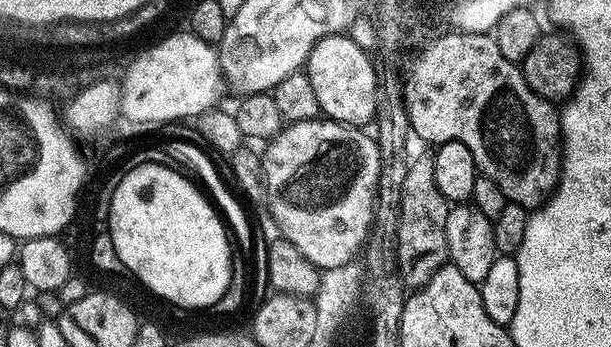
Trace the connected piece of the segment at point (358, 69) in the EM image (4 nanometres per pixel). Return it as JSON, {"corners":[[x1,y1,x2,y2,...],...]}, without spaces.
{"corners":[[342,32,318,40,304,62,303,72,311,82,315,100,319,102,321,114,326,119,365,128,374,121,376,112,376,74,373,71,372,58,366,53,364,45,347,35,348,33]]}

